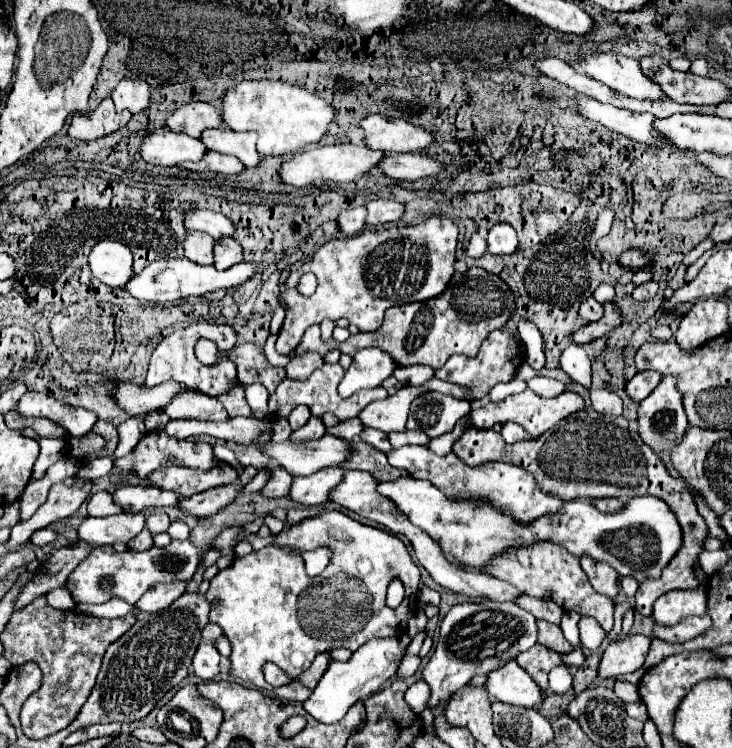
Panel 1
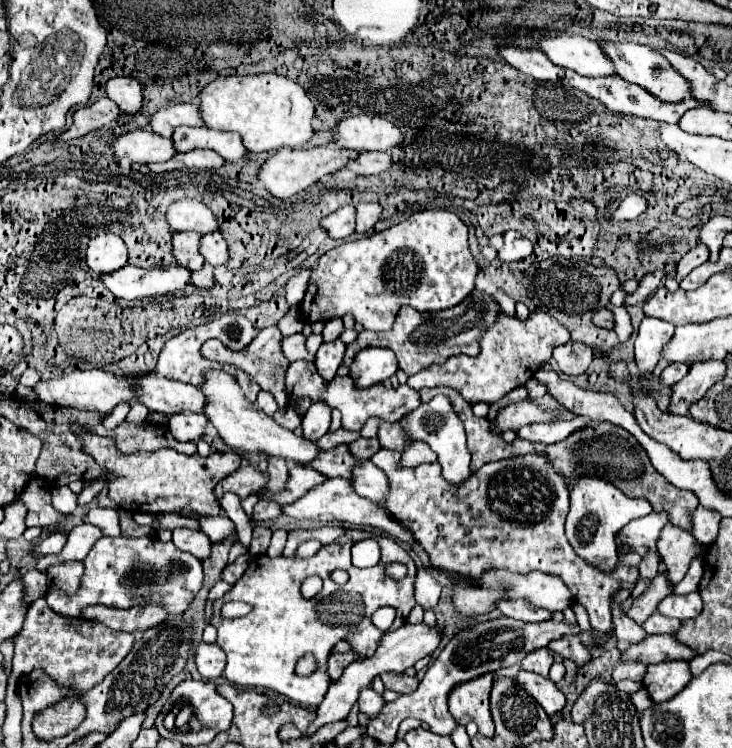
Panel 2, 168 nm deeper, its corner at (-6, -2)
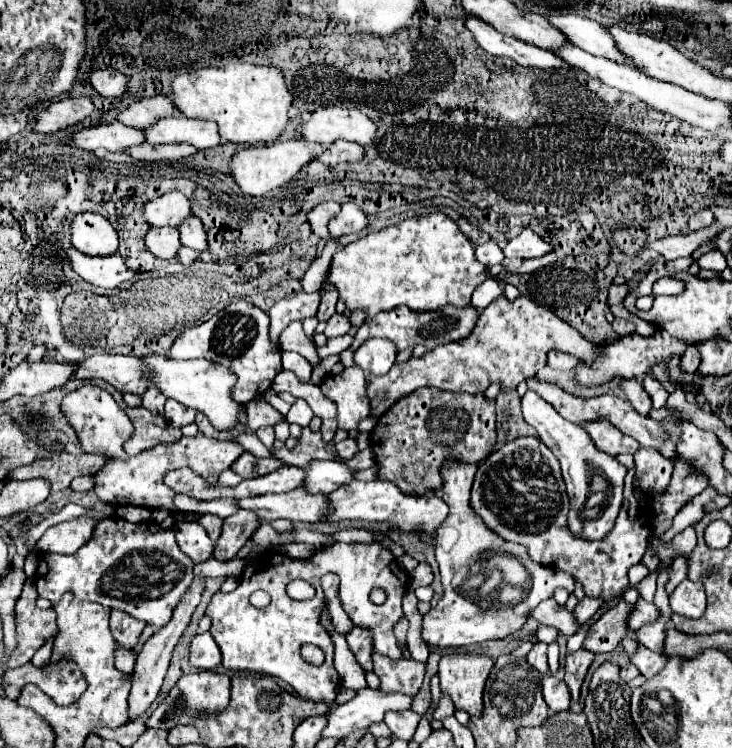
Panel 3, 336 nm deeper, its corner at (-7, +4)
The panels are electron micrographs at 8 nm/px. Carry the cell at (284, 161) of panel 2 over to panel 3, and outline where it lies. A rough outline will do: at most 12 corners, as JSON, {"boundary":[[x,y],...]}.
{"boundary":[[305,140],[241,148],[229,162],[243,194],[291,182],[323,144]]}

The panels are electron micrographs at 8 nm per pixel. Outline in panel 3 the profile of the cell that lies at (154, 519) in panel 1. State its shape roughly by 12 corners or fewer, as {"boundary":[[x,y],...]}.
{"boundary":[[205,514],[197,522],[216,542],[222,531],[223,520]]}

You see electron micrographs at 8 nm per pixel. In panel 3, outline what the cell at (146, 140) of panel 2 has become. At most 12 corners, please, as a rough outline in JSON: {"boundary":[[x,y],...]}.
{"boundary":[[113,122],[77,130],[63,144],[125,152],[141,130]]}

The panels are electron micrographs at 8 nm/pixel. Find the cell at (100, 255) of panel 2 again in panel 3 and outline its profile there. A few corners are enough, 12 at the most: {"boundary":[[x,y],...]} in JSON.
{"boundary":[[83,212],[71,222],[71,244],[87,256],[117,252],[107,218]]}

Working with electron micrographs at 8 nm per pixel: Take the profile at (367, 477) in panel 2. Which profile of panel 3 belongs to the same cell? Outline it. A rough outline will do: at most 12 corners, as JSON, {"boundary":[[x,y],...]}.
{"boundary":[[313,460],[303,468],[303,488],[329,494],[353,480],[355,470],[335,460]]}

